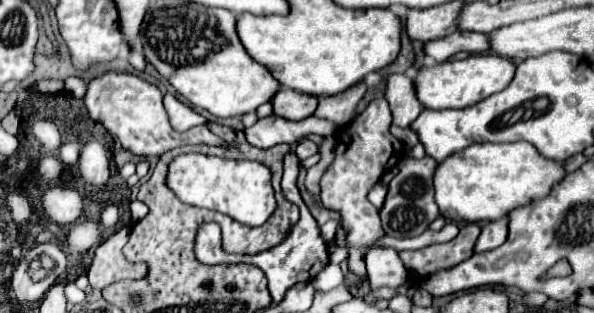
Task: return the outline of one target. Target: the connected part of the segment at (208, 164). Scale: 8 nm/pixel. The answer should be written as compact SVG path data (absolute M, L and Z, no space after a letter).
M182 154L174 158L168 172L168 186L176 196L192 206L218 210L238 222L266 222L274 212L274 190L270 186L270 170L252 160L224 160L202 154Z

